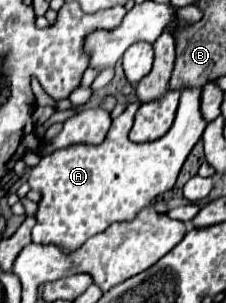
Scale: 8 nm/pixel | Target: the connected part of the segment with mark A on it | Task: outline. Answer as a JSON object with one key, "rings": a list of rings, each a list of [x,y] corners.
{"rings":[[[183,89],[175,123],[161,141],[129,141],[127,133],[137,111],[137,105],[131,103],[129,109],[113,119],[103,143],[71,145],[41,157],[29,173],[29,187],[43,195],[35,215],[37,225],[33,227],[33,241],[53,243],[65,253],[73,253],[89,237],[105,231],[111,223],[135,219],[157,195],[169,191],[175,185],[187,155],[207,127],[199,111],[199,93],[201,89]]]}

